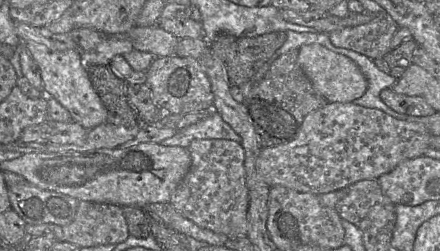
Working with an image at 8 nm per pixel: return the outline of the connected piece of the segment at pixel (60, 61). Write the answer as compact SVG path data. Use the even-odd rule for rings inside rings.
M35 42L24 43L25 47L37 63L43 81L43 94L56 99L70 113L73 122L90 130L107 122L107 109L95 91L77 50L51 51Z

